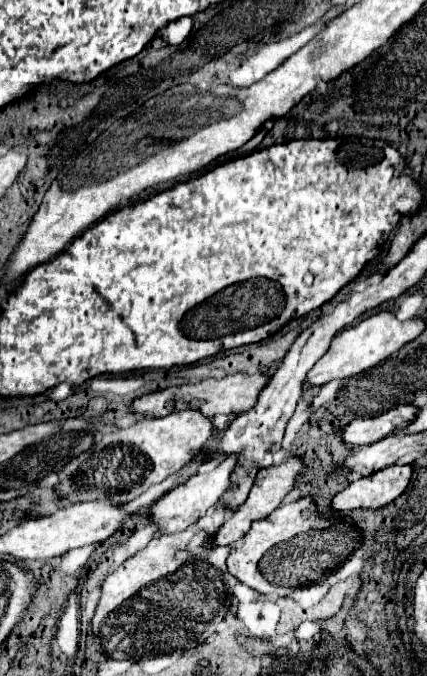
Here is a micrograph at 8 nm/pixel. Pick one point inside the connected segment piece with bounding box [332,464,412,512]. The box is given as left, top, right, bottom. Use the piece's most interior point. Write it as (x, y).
(374, 491)

